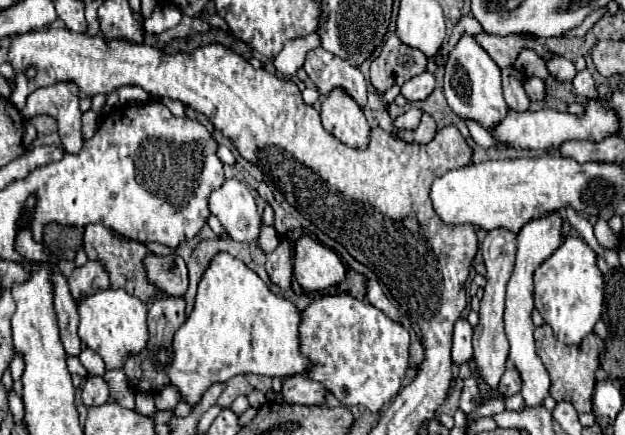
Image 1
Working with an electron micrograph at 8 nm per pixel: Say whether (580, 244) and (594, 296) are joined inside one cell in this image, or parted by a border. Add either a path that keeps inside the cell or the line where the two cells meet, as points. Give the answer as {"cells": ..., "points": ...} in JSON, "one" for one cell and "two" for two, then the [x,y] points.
{"cells":"one","points":[[581,277]]}

